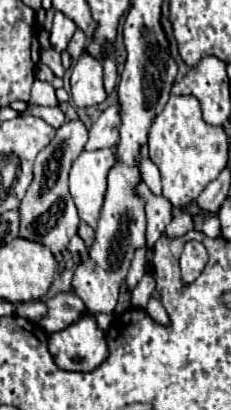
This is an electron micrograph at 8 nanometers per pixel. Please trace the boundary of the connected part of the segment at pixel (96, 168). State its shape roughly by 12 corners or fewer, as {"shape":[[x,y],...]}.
{"shape":[[110,148],[84,150],[70,168],[80,220],[98,226]]}

